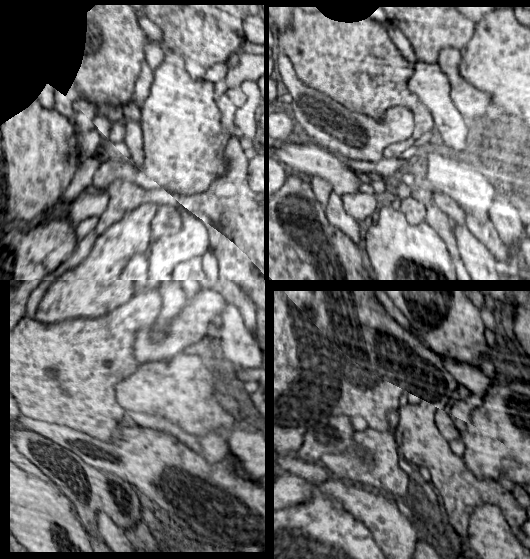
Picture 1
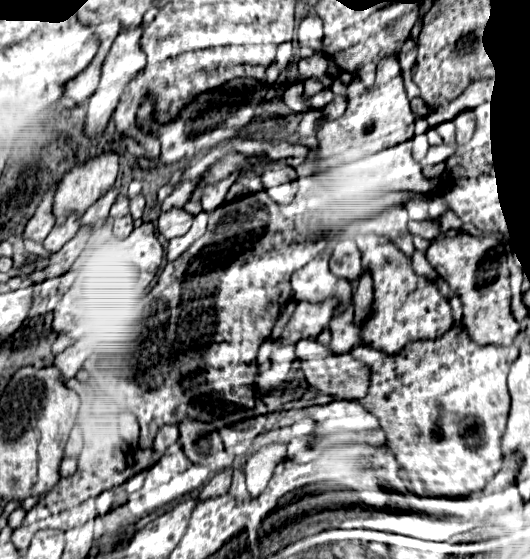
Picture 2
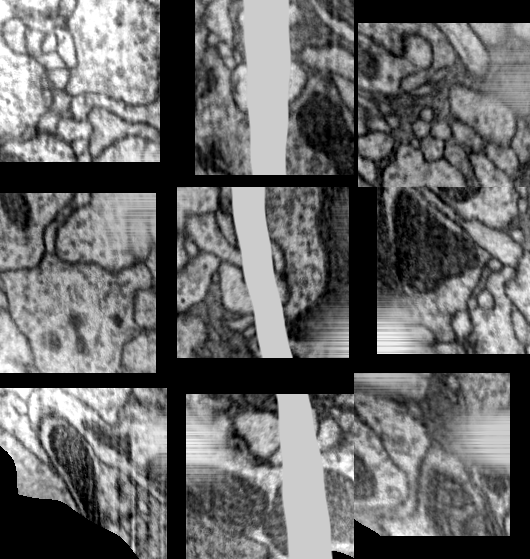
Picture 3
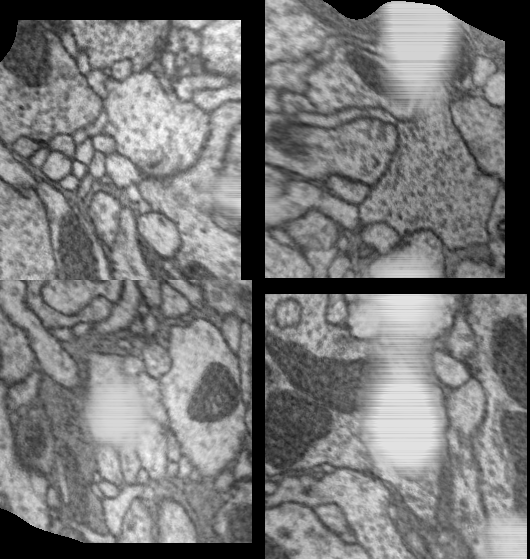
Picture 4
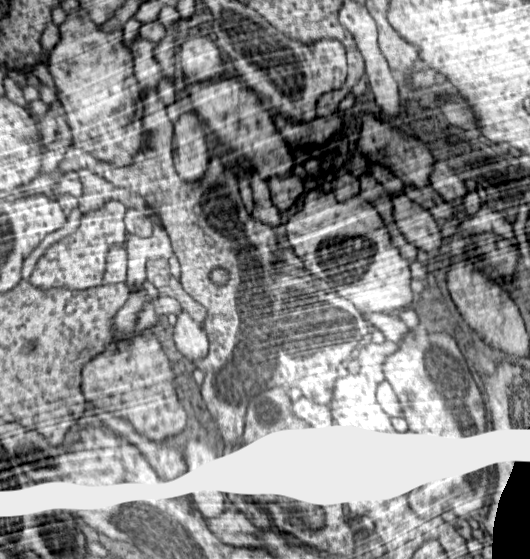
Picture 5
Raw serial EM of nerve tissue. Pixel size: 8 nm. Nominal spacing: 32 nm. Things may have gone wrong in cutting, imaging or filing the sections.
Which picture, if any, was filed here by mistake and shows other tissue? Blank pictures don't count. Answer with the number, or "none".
none

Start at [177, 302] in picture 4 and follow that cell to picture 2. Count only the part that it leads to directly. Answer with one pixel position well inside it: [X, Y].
[174, 224]

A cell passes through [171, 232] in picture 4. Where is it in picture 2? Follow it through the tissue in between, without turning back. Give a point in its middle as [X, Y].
[281, 180]

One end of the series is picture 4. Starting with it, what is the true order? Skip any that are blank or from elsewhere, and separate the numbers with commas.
4, 5, 1, 3, 2

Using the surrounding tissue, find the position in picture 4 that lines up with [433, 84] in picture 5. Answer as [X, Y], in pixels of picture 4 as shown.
[24, 405]

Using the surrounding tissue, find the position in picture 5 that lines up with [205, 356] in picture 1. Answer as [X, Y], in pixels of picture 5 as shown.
[161, 343]

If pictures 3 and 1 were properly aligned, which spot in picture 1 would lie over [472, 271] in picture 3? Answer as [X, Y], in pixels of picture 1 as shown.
[441, 399]

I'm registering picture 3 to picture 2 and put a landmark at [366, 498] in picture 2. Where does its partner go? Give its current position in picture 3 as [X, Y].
[145, 460]

